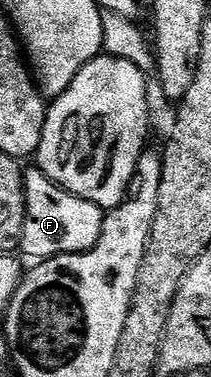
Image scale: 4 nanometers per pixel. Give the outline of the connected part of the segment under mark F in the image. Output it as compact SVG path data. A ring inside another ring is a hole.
M40 169L32 170L25 171L25 228L20 250L26 251L33 261L90 251L99 241L106 212L91 201L58 187Z

